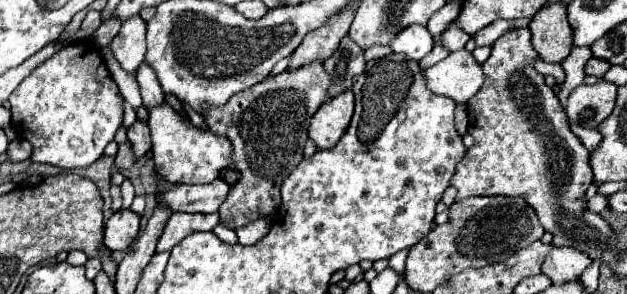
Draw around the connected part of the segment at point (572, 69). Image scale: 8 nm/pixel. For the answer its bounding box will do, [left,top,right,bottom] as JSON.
[558,46,592,110]

